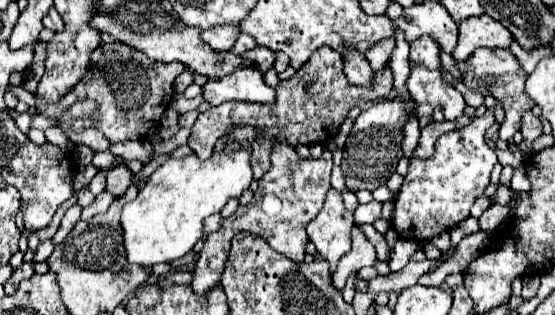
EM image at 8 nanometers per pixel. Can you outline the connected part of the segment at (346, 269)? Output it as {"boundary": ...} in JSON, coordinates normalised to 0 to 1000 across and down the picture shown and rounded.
{"boundary":[[[641,717],[634,724],[634,794],[609,832],[602,870],[598,870],[598,889],[602,889],[602,908],[609,921],[620,921],[623,908],[623,889],[649,851],[656,844],[670,844],[677,832],[677,794],[674,781],[667,775],[667,762],[652,743],[652,730],[645,730]]]}

